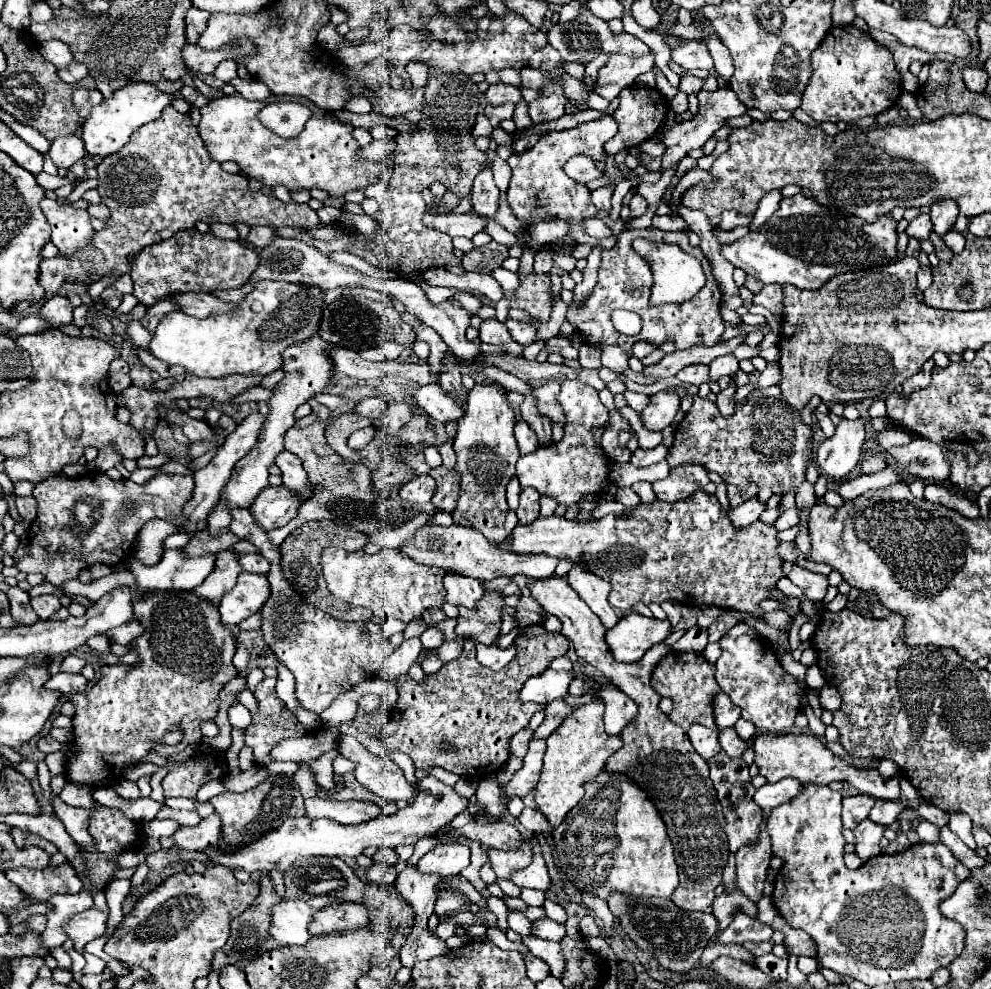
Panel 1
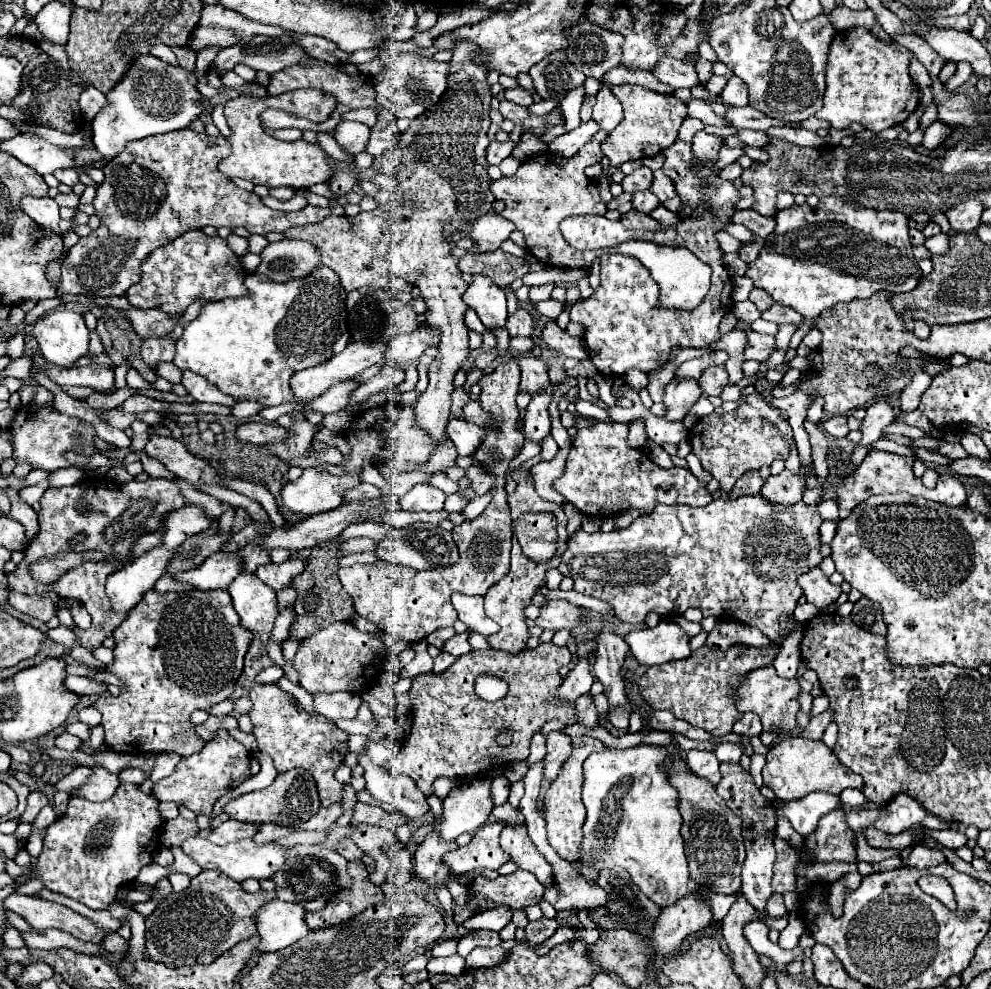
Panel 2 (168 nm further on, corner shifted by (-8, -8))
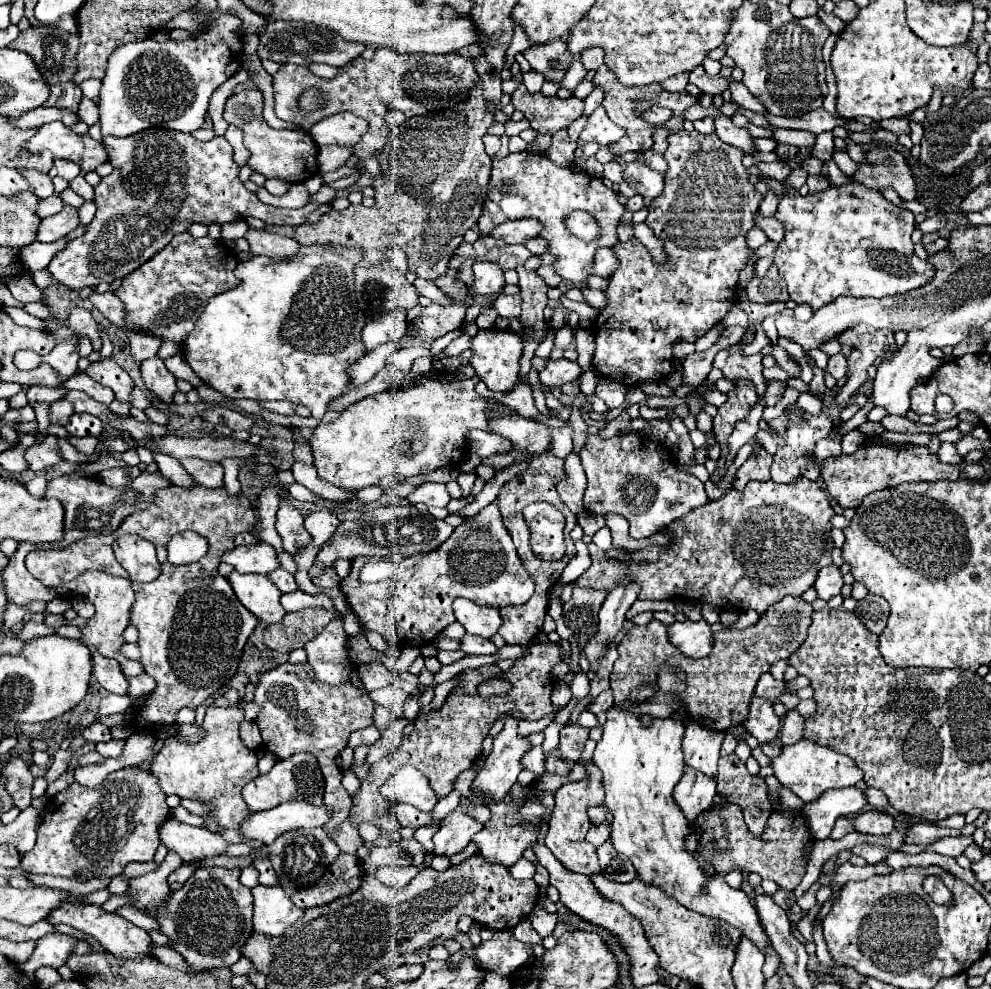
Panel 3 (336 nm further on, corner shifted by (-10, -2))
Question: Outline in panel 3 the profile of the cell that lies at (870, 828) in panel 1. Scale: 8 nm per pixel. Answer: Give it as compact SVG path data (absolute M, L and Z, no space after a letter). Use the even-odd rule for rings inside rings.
M915 823L909 827L909 831L905 835L905 843L929 845L947 835L961 835L961 829L945 829L945 827L937 827L933 823Z

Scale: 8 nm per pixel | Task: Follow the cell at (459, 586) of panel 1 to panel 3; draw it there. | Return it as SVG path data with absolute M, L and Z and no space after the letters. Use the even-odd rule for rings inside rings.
M455 599L453 611L467 633L479 635L483 639L491 639L501 627L501 617L497 609L481 607L469 599Z

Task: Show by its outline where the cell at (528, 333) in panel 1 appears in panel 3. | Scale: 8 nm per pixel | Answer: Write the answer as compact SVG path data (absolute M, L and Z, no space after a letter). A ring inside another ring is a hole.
M501 293L493 303L501 317L517 317L521 315L521 295L505 295Z

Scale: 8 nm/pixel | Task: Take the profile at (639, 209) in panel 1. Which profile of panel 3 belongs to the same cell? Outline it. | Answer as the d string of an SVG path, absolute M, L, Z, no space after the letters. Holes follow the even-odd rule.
M639 161L623 165L623 179L629 187L637 189L637 193L647 201L659 197L663 191L663 175Z

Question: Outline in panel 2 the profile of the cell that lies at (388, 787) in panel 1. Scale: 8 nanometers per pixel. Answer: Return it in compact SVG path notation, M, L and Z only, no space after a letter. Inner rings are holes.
M367 755L359 757L359 765L363 767L363 777L367 781L367 791L397 809L401 809L407 817L423 817L429 811L425 801L425 793L417 789L411 777L407 775L393 775L385 767L371 765Z

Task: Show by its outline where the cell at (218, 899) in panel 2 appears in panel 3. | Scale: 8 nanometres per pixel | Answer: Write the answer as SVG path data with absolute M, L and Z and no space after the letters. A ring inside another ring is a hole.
M201 867L159 907L157 921L161 933L171 939L173 949L181 953L195 971L211 971L233 967L239 961L239 949L253 933L251 911L253 895L251 889L239 883L239 867Z

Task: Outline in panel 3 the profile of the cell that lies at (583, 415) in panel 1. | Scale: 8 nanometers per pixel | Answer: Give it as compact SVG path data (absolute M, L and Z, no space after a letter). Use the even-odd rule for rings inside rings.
M627 433L605 441L599 435L589 435L579 457L587 475L585 509L599 515L615 513L625 517L633 539L651 537L675 519L707 503L703 483L695 475L675 469L673 451L647 435Z

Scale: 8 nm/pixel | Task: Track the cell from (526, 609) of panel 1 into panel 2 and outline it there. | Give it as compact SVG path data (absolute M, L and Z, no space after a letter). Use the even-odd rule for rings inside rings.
M547 599L539 609L541 609L541 615L535 619L535 625L551 631L559 631L559 629L575 631L579 625L579 619L583 617L581 609L559 599Z

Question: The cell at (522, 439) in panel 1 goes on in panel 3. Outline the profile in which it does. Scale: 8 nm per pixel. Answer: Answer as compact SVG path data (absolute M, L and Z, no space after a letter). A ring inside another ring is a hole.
M549 359L547 365L539 371L539 380L547 389L575 381L577 377L579 377L579 365L565 359L559 359L559 361Z

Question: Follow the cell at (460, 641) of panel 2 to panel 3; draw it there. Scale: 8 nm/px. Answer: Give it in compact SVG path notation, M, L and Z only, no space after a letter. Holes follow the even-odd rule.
M465 635L465 637L461 639L461 649L463 649L467 655L495 655L495 653L499 651L489 639L475 637L475 635Z

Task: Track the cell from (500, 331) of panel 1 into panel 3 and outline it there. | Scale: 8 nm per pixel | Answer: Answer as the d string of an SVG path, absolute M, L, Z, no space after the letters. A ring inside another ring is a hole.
M477 261L473 265L473 273L475 273L475 283L471 285L471 291L475 295L493 295L501 291L505 285L503 269L497 263Z

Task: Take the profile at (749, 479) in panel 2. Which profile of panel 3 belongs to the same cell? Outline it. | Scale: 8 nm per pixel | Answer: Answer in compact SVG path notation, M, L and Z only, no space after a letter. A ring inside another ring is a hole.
M763 449L763 451L753 451L749 459L737 469L735 473L735 489L743 489L749 481L767 481L769 477L769 467L771 467L773 455Z

